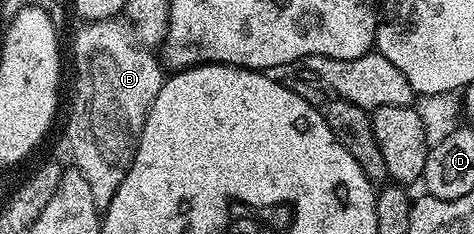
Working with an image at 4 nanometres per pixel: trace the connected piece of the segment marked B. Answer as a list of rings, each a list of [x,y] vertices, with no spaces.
[[[117,17],[85,22],[72,47],[76,54],[76,96],[72,99],[72,116],[68,119],[68,147],[76,162],[73,163],[75,170],[86,177],[96,210],[101,213],[107,211],[110,201],[114,201],[118,185],[122,185],[126,173],[132,168],[146,117],[166,78],[161,60],[157,56],[156,60],[146,48],[136,44],[135,33],[122,20],[123,18]]]

